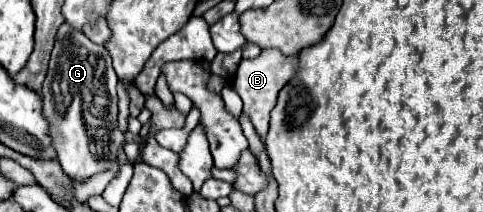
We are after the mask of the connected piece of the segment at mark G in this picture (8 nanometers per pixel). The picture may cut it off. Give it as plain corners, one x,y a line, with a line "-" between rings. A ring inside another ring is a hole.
62,23
52,49
50,69
42,83
44,113
52,125
54,147
66,175
82,181
98,171
110,169
118,161
124,145
124,133
116,129
118,117
118,77
110,53
92,43
82,31

